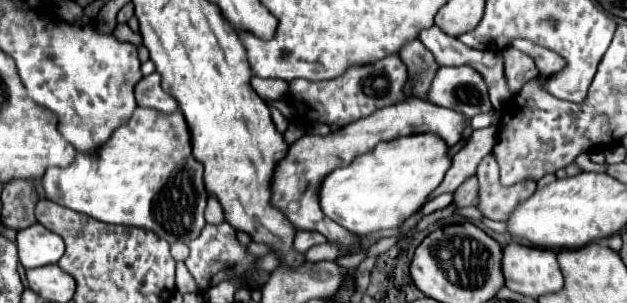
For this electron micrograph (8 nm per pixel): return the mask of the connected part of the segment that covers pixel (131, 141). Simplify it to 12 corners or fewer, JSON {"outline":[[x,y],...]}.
{"outline":[[138,107],[50,201],[188,245],[208,193],[180,111]]}

